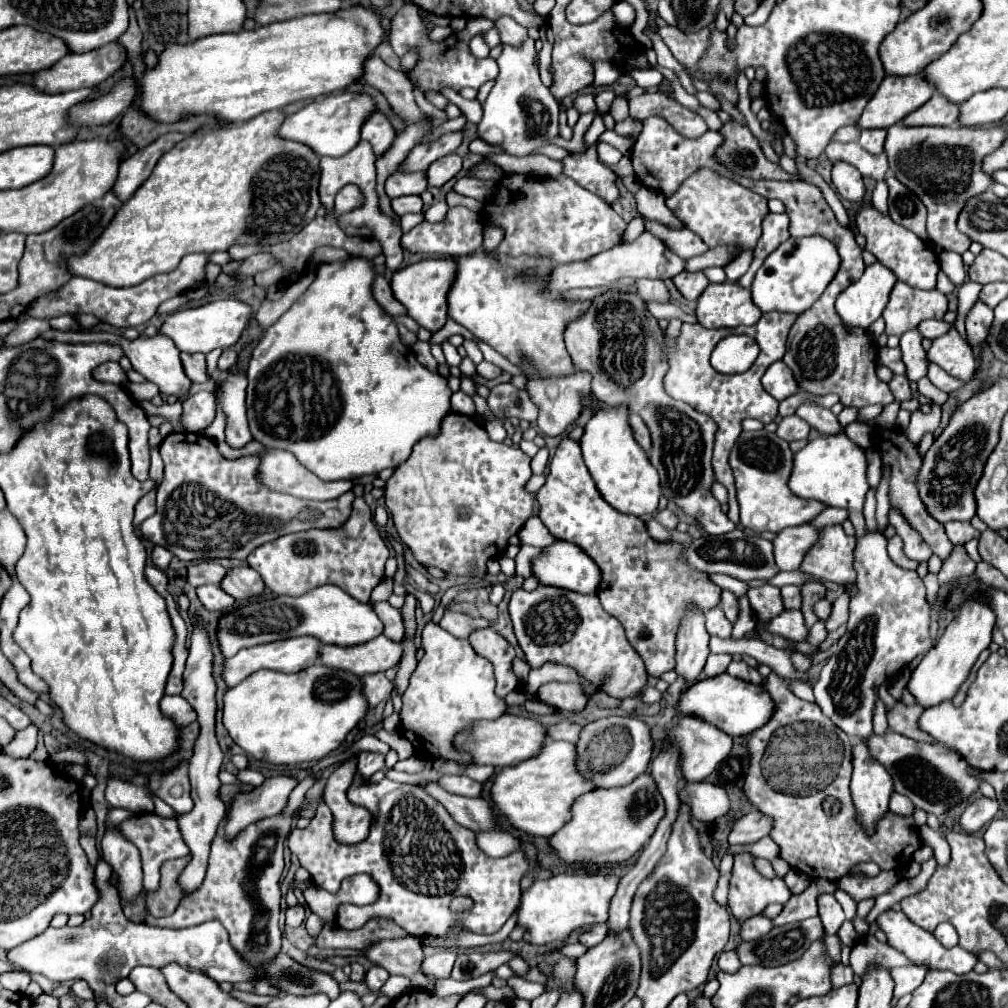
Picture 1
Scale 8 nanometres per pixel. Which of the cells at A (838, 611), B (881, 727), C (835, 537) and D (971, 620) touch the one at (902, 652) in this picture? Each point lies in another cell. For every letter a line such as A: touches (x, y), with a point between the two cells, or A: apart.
A: touches (848, 610)
B: touches (872, 715)
C: touches (853, 564)
D: touches (929, 649)

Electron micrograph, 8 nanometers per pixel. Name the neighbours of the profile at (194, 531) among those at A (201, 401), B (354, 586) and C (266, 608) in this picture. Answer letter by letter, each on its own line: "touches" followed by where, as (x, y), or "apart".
A: touches (192, 431)
B: touches (305, 529)
C: apart

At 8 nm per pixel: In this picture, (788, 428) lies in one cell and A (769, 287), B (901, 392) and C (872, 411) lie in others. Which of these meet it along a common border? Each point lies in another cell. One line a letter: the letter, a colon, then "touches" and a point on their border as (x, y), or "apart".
A: apart
B: apart
C: apart

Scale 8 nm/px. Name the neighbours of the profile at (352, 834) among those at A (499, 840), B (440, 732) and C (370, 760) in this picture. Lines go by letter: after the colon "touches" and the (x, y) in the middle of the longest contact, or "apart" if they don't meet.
A: apart
B: apart
C: touches (356, 763)

